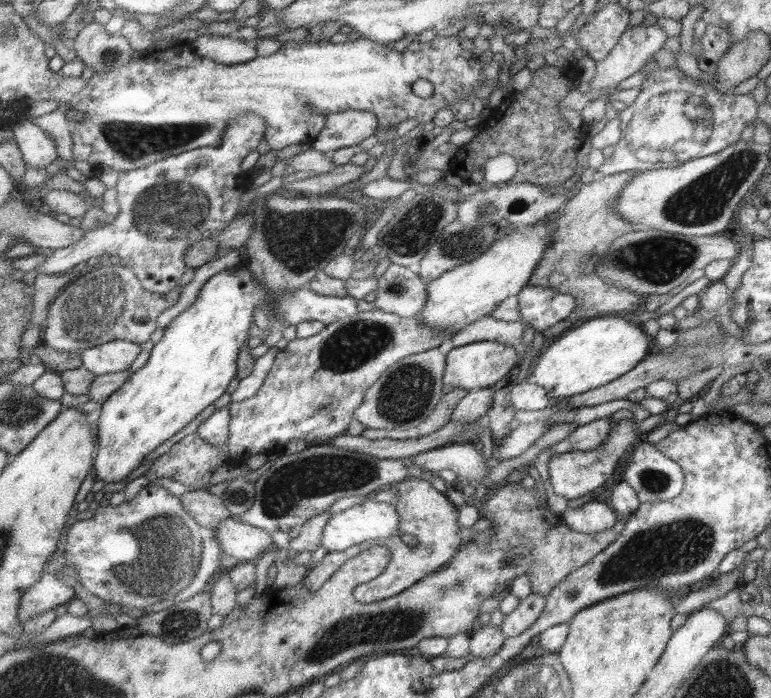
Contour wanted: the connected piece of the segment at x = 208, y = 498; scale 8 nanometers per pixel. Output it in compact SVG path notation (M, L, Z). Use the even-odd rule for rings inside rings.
M205 489L185 491L180 496L185 512L195 519L199 526L215 528L221 519L231 516L219 496L210 494Z

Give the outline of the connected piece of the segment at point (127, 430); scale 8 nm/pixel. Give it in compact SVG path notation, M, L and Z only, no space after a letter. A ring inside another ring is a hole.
M245 263L233 265L213 274L201 289L195 301L167 323L163 336L155 343L146 362L133 372L125 382L114 390L101 403L97 424L96 454L92 462L95 469L94 478L103 483L118 484L128 472L137 468L156 446L177 434L187 423L191 422L208 404L213 404L227 388L236 372L236 360L243 344L246 344L247 330L253 322L253 306L273 302L271 310L285 324L295 325L303 320L317 320L324 325L353 316L357 310L357 300L348 295L342 298L314 294L307 286L294 292L274 293L264 288L254 277Z

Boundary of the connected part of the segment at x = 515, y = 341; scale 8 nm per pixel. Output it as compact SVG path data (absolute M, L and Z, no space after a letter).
M483 315L457 331L451 337L451 344L457 347L472 342L497 341L518 349L521 345L520 341L524 327L521 321L505 322L495 320L489 315Z

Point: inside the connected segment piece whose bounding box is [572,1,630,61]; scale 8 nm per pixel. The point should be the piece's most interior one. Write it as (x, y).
(601, 32)

